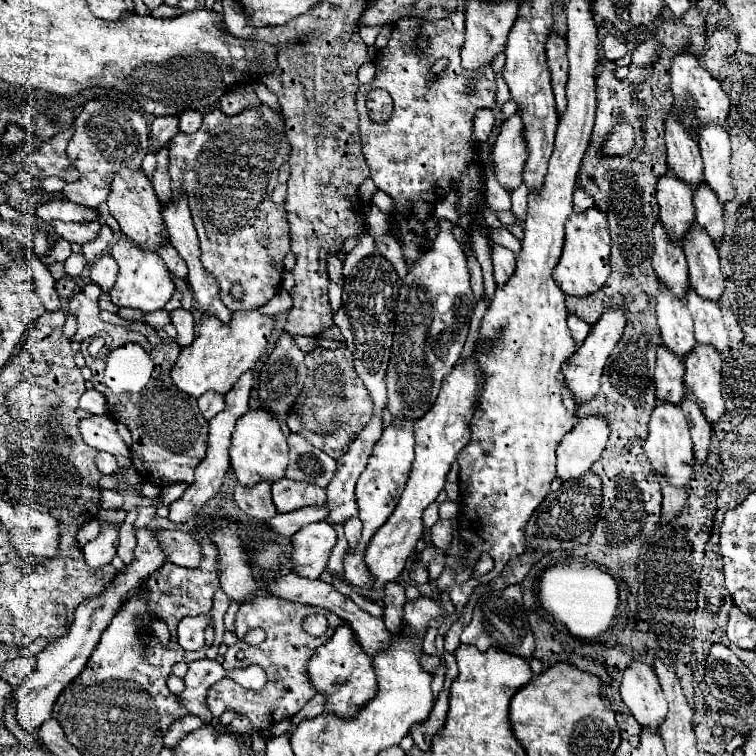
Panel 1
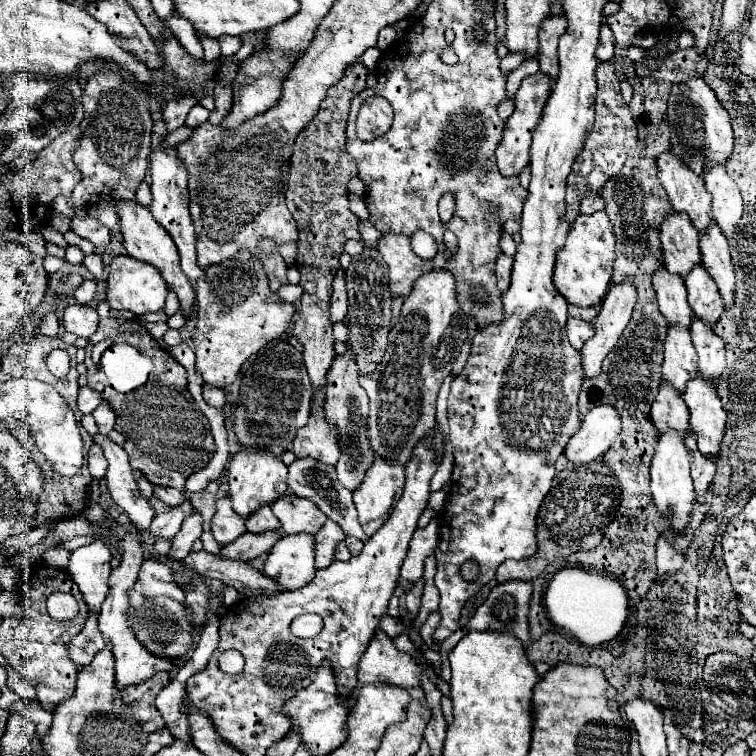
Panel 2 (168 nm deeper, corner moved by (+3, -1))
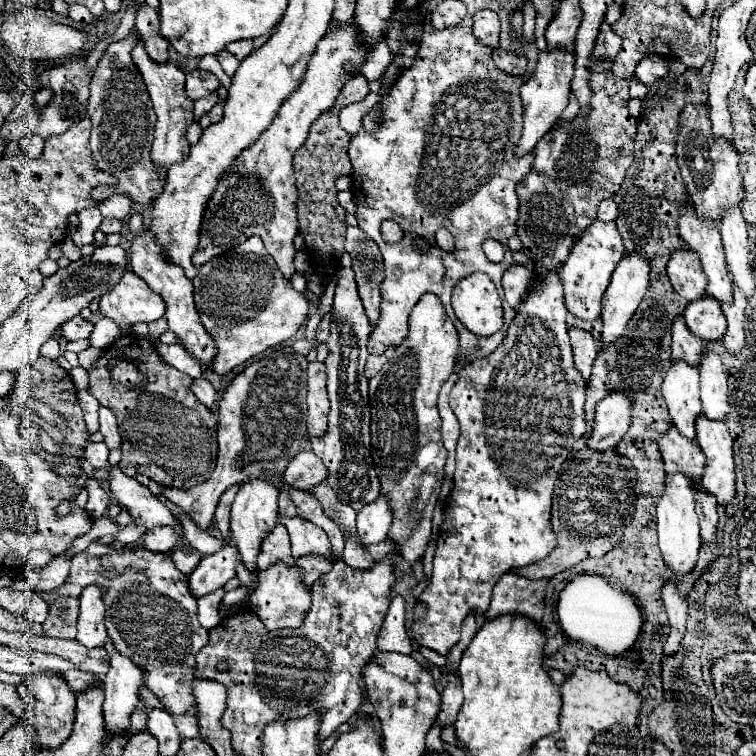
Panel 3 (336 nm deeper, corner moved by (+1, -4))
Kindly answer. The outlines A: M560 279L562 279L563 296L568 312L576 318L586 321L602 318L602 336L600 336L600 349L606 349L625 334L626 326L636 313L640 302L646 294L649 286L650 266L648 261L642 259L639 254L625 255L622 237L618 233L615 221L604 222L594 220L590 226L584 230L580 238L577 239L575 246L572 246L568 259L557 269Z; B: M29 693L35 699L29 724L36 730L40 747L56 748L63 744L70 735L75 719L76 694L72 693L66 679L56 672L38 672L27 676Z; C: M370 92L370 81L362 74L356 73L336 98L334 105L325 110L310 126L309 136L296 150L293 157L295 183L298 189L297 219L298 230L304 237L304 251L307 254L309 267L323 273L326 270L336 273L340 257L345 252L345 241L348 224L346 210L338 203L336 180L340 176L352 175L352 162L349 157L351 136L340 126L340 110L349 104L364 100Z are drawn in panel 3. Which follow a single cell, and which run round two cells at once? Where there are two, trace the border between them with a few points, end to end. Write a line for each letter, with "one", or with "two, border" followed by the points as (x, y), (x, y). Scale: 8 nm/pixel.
A: two, border (625, 255), (615, 265), (610, 281), (601, 297), (601, 316)
B: one
C: one

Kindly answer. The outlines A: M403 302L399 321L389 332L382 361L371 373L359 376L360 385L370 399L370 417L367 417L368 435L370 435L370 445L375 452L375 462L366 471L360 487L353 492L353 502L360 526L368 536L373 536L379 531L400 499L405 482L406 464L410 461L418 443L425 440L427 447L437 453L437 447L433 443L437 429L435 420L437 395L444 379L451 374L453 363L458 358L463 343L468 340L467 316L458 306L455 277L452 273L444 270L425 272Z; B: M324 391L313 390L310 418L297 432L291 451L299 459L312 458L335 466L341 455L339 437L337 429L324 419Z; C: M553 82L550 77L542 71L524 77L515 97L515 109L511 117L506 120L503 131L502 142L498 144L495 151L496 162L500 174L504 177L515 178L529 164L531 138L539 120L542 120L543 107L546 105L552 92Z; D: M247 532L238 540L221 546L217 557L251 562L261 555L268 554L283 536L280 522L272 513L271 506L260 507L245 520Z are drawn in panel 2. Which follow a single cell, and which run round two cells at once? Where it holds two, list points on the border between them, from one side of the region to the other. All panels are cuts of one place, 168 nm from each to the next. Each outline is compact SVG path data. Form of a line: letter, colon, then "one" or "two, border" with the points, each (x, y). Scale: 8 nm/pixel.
A: two, border (375, 456), (381, 456), (385, 460), (400, 464), (404, 468)
B: one
C: one
D: two, border (280, 530), (268, 530), (262, 533), (247, 532)

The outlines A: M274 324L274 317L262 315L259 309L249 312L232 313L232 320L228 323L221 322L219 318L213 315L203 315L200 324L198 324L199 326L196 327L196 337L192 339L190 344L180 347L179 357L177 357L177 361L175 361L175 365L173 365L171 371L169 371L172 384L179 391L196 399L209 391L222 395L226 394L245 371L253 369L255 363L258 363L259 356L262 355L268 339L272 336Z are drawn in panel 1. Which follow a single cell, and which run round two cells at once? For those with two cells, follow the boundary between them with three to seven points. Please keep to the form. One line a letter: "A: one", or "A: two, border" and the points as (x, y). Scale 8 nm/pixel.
A: one

